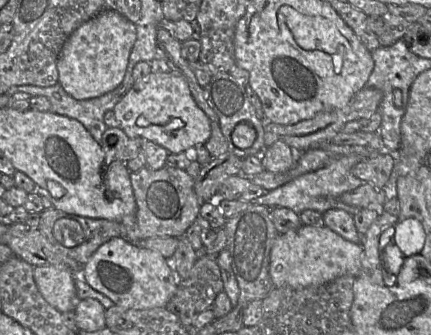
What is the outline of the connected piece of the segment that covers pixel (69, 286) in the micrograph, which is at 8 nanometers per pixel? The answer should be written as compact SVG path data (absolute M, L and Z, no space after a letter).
M47 265L34 267L34 279L44 299L56 310L74 311L79 298L75 286L76 273L67 267Z

